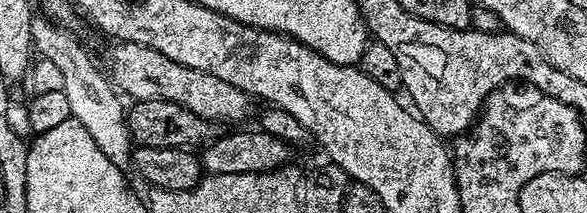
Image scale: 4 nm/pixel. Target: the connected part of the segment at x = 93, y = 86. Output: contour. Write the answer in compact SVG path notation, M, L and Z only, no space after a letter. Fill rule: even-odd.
M45 16L35 17L32 21L32 46L41 57L52 60L60 72L64 72L64 84L61 90L68 96L70 116L84 128L88 128L88 136L96 140L96 148L112 160L112 164L126 168L130 166L132 139L130 125L126 123L127 111L122 110L123 99L113 81L105 73L94 67L81 44L65 25L59 24Z

